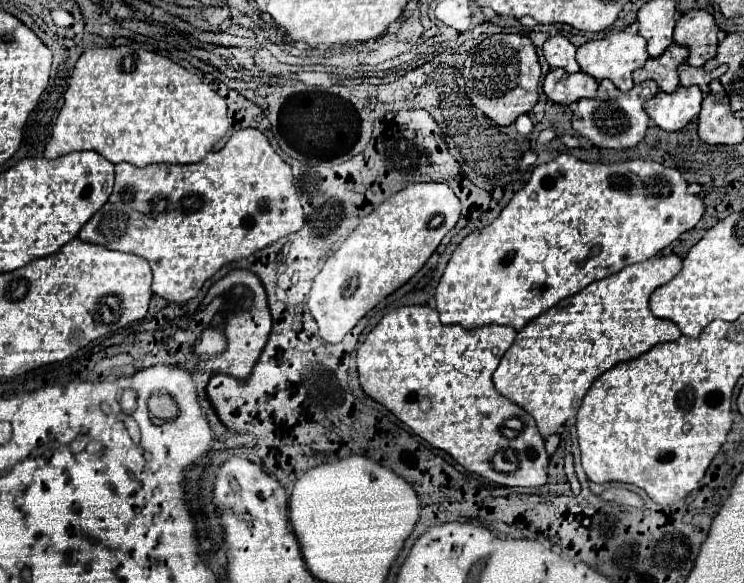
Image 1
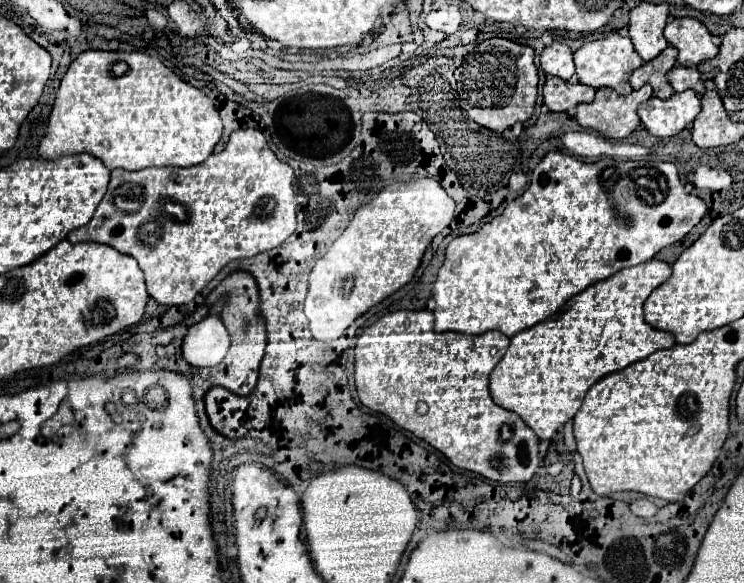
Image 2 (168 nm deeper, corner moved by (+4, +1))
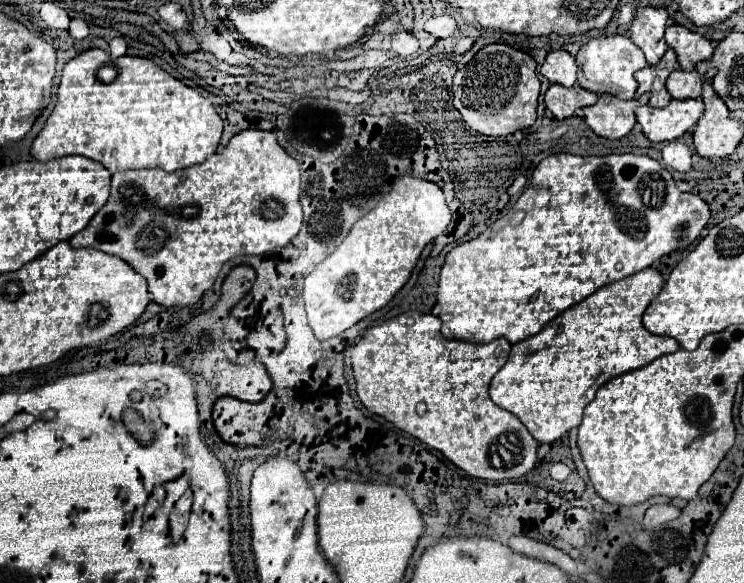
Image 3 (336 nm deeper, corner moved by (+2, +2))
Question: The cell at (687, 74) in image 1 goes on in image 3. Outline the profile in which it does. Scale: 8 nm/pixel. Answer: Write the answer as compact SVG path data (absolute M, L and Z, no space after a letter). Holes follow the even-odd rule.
M674 70L668 76L666 88L672 98L676 100L688 100L688 98L700 98L702 90L702 76L696 70L684 72L684 70Z

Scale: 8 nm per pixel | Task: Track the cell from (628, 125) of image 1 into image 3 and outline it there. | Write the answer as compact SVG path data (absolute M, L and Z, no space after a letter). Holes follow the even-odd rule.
M602 94L598 96L598 102L594 106L582 108L582 114L586 124L598 136L618 140L634 128L634 110L642 104L648 104L648 94L640 96L638 100L620 100L612 94Z

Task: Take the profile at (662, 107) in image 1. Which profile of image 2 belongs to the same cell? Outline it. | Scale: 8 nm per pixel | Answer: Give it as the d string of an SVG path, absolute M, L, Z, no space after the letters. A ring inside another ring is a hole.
M692 89L674 93L670 99L650 97L638 107L638 115L648 133L656 137L674 137L686 129L700 113L700 95Z

